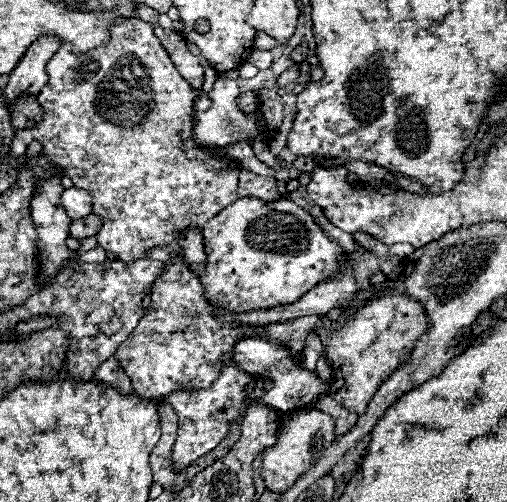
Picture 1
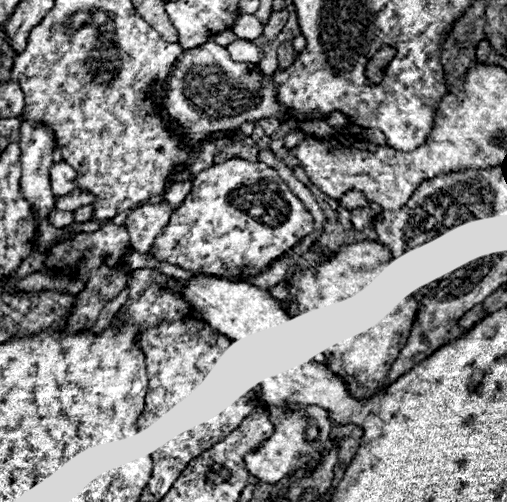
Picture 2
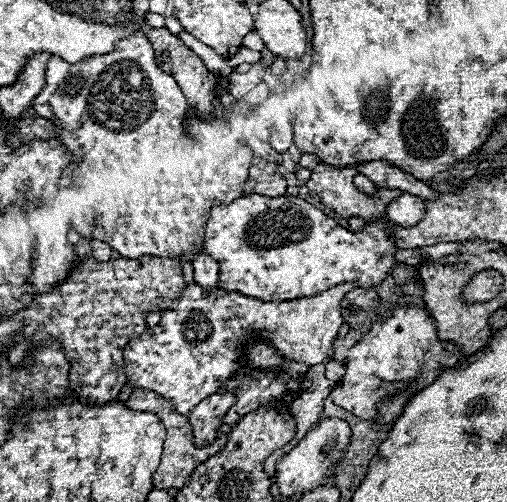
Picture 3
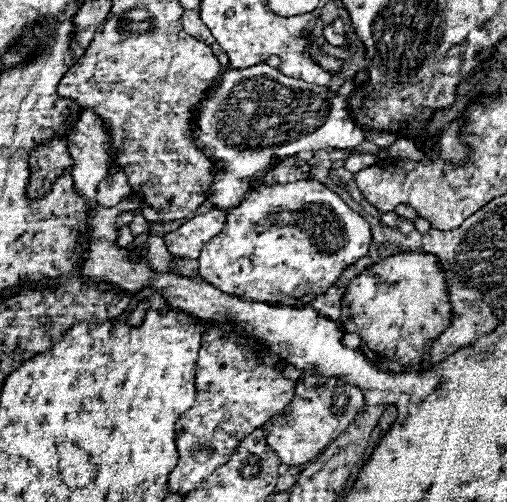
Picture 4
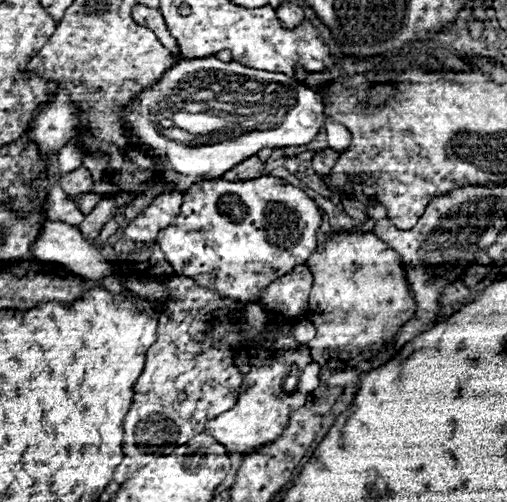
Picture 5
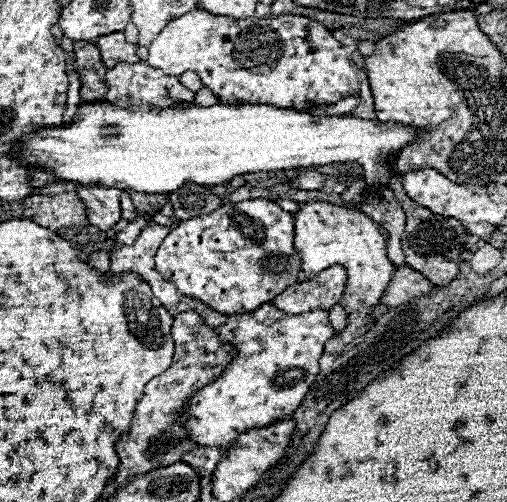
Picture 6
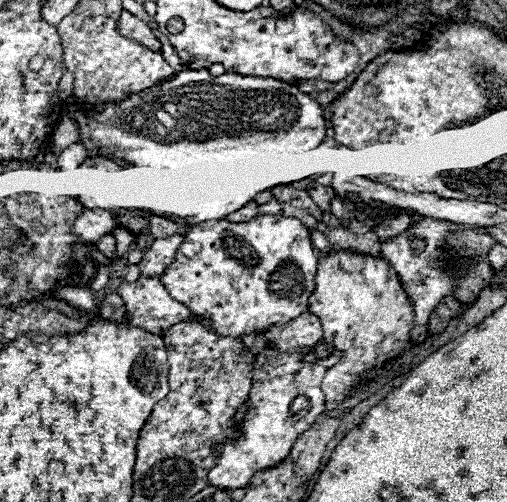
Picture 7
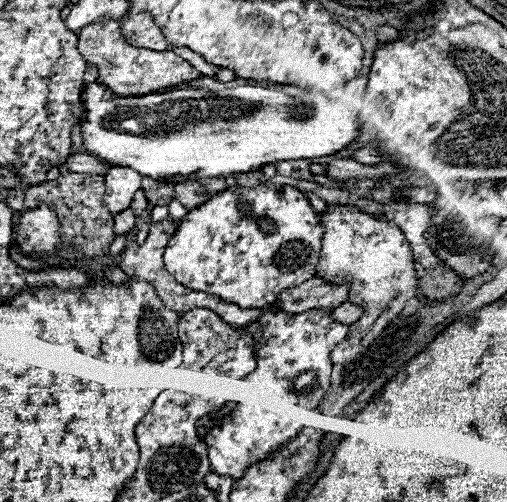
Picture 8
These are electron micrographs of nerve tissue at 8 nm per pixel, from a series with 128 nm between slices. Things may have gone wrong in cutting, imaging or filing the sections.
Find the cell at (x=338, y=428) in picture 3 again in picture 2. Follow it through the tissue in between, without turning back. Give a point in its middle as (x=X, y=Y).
(x=299, y=430)

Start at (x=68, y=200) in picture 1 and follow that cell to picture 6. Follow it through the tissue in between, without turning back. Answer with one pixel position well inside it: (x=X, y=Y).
(x=104, y=205)

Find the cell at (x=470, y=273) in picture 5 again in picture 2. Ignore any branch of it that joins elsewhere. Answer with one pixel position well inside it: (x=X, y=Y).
(x=500, y=299)

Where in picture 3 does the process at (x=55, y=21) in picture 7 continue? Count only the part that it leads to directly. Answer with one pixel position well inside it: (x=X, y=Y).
(x=13, y=102)

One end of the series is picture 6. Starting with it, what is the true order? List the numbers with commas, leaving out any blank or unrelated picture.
6, 8, 7, 5, 4, 2, 1, 3

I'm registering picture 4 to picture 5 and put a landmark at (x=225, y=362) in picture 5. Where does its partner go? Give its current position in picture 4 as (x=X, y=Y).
(x=270, y=369)

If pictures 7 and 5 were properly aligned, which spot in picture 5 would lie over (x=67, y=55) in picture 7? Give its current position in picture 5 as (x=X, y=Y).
(x=69, y=43)

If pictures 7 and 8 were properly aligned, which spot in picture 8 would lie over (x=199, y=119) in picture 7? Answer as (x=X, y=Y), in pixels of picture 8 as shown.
(x=218, y=120)

